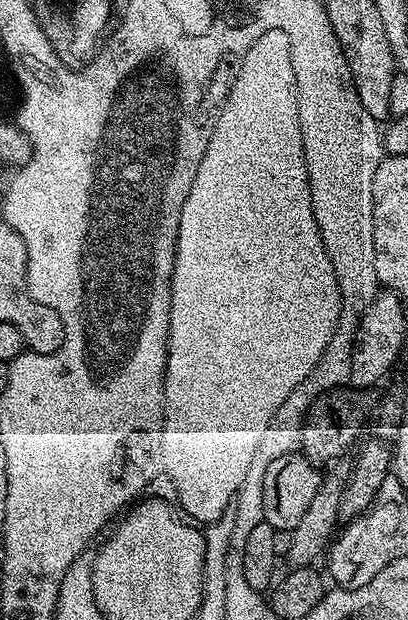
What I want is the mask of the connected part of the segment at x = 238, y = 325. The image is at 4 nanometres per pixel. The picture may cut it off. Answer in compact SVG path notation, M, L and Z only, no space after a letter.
M270 29L252 40L249 51L245 51L241 67L235 71L235 82L231 84L227 101L213 127L213 135L209 135L209 147L205 147L205 155L201 155L193 187L189 187L189 199L185 199L185 207L181 207L181 219L175 240L167 336L167 370L163 373L162 472L166 480L173 483L177 505L192 517L187 516L192 522L218 523L221 515L232 508L233 498L238 494L241 483L245 483L245 475L249 475L249 463L253 463L253 455L257 455L257 447L261 447L261 439L265 439L265 431L269 431L269 423L273 423L273 415L277 415L281 403L285 403L285 399L293 395L295 388L305 383L313 367L317 367L317 359L325 355L325 347L329 347L329 339L335 334L342 310L343 300L337 275L325 251L317 219L313 215L305 147L301 139L297 75L293 75L289 39L284 29Z

